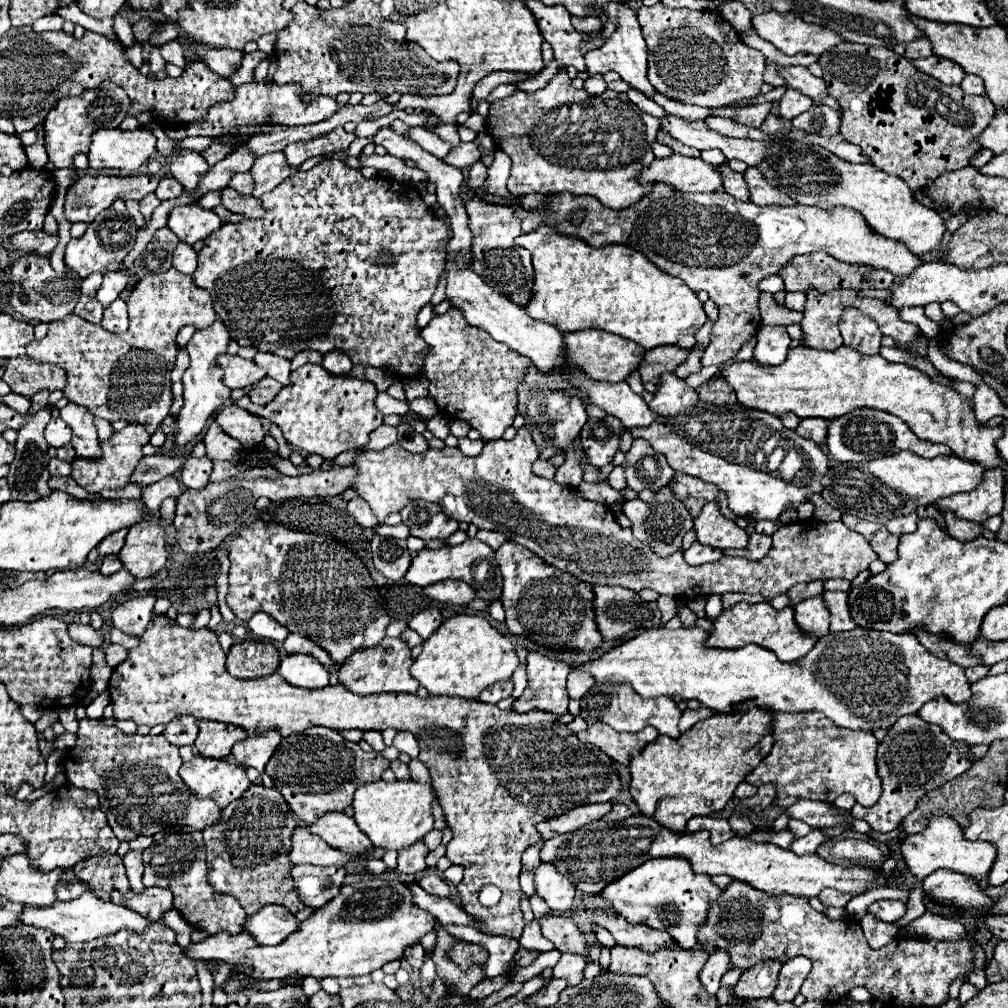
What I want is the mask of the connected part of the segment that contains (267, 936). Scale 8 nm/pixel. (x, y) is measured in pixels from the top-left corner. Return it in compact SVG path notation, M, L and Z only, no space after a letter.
M273 904L247 916L243 922L243 932L249 932L249 936L261 946L277 946L293 934L297 926L299 922L291 912L287 912L287 908Z

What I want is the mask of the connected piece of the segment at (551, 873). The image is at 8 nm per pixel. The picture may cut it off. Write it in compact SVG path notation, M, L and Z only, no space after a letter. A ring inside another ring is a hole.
M541 864L535 870L535 894L543 898L553 912L565 914L573 908L575 886L567 876L559 874L553 864Z

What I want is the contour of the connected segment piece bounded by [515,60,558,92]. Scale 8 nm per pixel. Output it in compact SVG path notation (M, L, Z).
M552 60L538 75L531 79L526 79L515 83L518 90L526 92L535 92L541 88L544 88L553 76L558 72L558 64L555 60Z

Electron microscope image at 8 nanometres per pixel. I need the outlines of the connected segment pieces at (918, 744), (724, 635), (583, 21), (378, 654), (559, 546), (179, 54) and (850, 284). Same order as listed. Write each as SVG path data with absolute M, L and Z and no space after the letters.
M903 716L887 730L885 740L879 742L877 748L877 766L885 766L885 786L879 802L869 808L855 804L851 814L865 820L877 832L891 832L907 814L915 810L917 800L925 792L935 790L955 776L967 772L971 764L973 760L969 744L951 740L941 728L927 724L919 716Z
M739 602L731 608L725 608L715 620L711 620L713 628L709 630L707 636L707 646L713 648L741 648L745 644L757 644L763 646L771 652L777 654L777 658L781 662L795 662L799 658L803 658L813 646L815 646L815 638L801 634L799 626L793 620L793 608L783 608L783 610L775 610L769 602L761 602L761 604L747 604L747 602Z
M585 16L585 18L571 18L571 23L575 30L579 30L579 32L587 32L587 34L591 34L591 32L599 32L601 28L603 28L603 22L601 22L601 18L597 18L597 16Z
M383 638L381 644L375 648L365 648L355 652L349 660L345 660L339 668L339 682L347 686L353 694L369 696L369 694L383 694L383 692L407 692L415 694L419 682L409 674L409 666L413 664L411 650L403 644L401 638Z
M525 426L517 430L513 440L485 442L483 452L475 458L465 456L459 448L429 448L421 454L411 454L401 444L391 444L379 452L363 448L353 460L357 476L351 486L371 506L379 522L399 512L411 500L421 498L439 504L457 522L475 524L479 530L503 532L509 540L529 548L547 564L589 584L613 584L635 592L651 588L657 594L671 594L675 598L743 592L761 594L771 600L787 594L799 582L827 578L853 580L877 560L871 544L841 520L805 520L779 528L775 546L761 562L723 556L711 564L689 566L681 550L669 558L659 558L651 548L635 540L631 528L621 528L607 506L583 500L571 486L567 488L535 476L531 466L537 458L539 448L535 448L531 432Z
M179 40L165 42L163 46L159 46L159 50L161 50L161 56L163 56L169 64L175 64L175 66L179 66L179 68L183 68L183 64L187 64L185 48L181 46Z
M811 252L803 256L795 256L787 266L781 268L779 276L785 282L787 292L809 292L811 286L817 292L829 292L835 288L851 288L851 290L863 290L863 288L889 288L893 282L891 272L885 272L883 268L867 268L867 266L853 266L835 260L833 256L827 256L827 252Z

